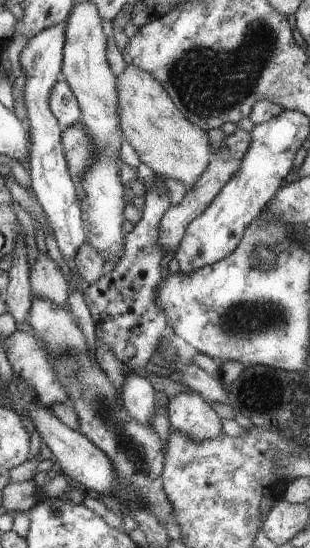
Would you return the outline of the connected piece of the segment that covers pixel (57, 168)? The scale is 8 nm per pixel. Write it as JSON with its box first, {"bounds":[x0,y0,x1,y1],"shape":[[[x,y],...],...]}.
{"bounds":[19,22,87,263],"shape":[[[66,22],[49,27],[31,37],[19,55],[21,70],[25,76],[24,105],[26,106],[29,129],[29,166],[30,187],[41,205],[48,225],[52,227],[54,239],[66,261],[71,263],[78,248],[87,239],[86,223],[83,215],[83,202],[78,197],[78,181],[69,172],[64,150],[62,134],[65,130],[50,111],[50,92],[58,81],[58,72],[63,64]]]}

